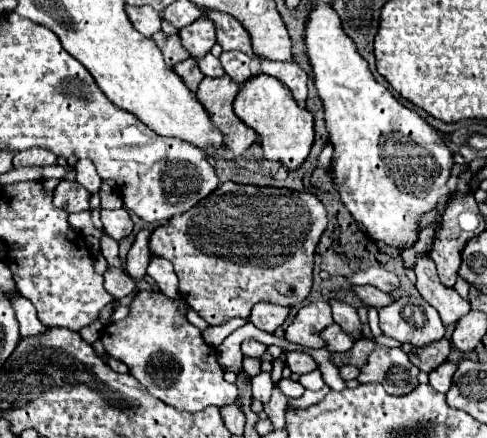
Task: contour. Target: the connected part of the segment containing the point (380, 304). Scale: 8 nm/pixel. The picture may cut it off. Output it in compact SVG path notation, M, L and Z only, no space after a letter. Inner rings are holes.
M354 286L354 292L360 296L360 300L366 304L366 306L372 306L372 308L384 308L388 304L394 302L394 298L374 286Z

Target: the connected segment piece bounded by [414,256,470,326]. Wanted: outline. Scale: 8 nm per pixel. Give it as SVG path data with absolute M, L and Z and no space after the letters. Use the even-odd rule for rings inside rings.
M418 256L414 272L416 272L416 290L430 306L438 310L446 326L456 324L464 314L470 312L470 304L464 298L460 298L460 294L454 288L442 286L436 274L436 264L430 258Z

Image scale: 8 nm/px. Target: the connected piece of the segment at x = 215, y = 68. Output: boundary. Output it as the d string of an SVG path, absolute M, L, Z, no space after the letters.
M206 54L206 56L198 62L198 66L200 66L202 74L204 74L204 76L210 76L210 78L218 78L218 76L224 74L224 70L222 70L222 66L220 66L220 60L214 58L212 54Z

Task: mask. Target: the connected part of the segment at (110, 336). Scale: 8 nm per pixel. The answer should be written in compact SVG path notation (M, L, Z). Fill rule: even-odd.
M138 292L130 304L130 316L120 322L110 322L100 340L106 352L122 360L152 396L178 410L200 412L212 404L226 406L238 396L238 386L224 380L216 350L204 342L196 326L176 312L170 298L162 292Z

